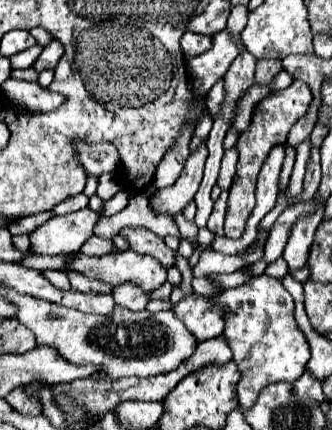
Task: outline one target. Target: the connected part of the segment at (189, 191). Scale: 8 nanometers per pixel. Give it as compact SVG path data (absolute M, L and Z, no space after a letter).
M202 140L202 144L186 160L186 166L184 166L178 182L166 190L158 190L156 198L150 200L152 208L156 212L172 217L174 214L182 213L186 204L190 200L194 200L194 194L202 182L206 158L208 158L208 148L206 148L206 140Z

